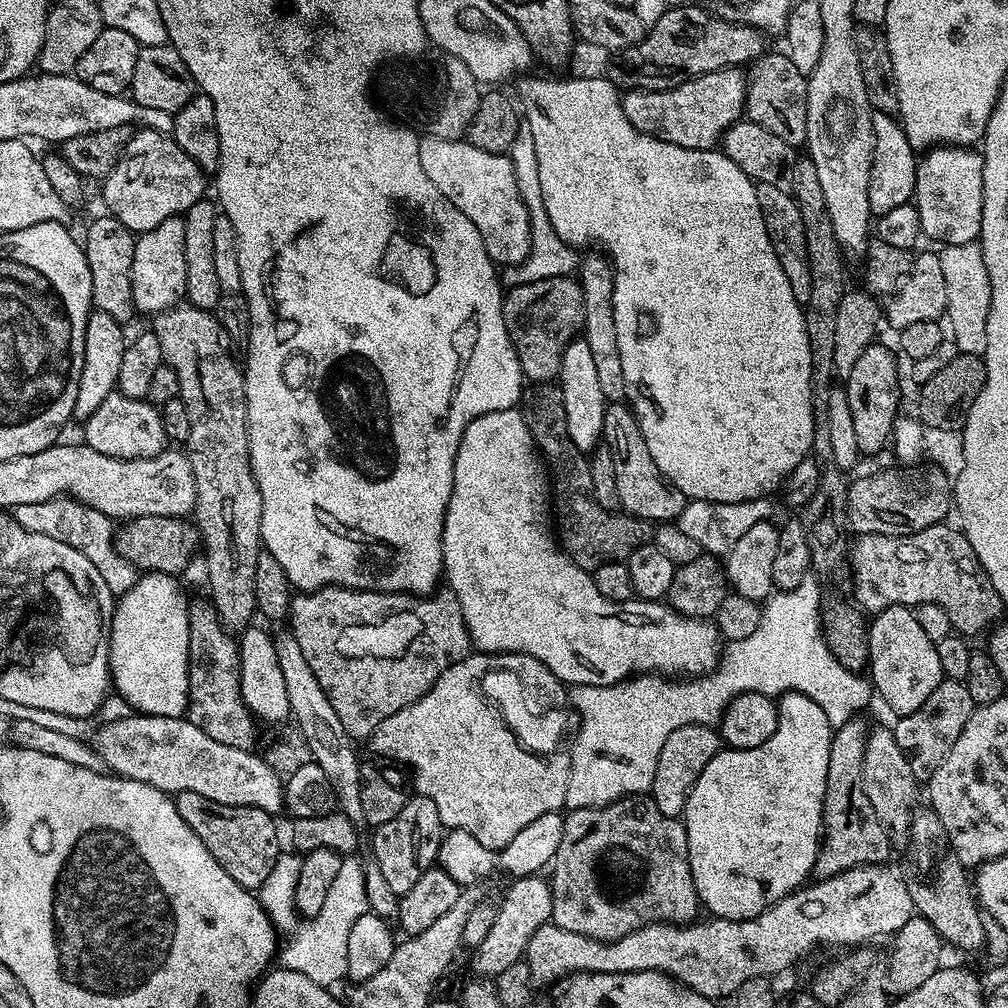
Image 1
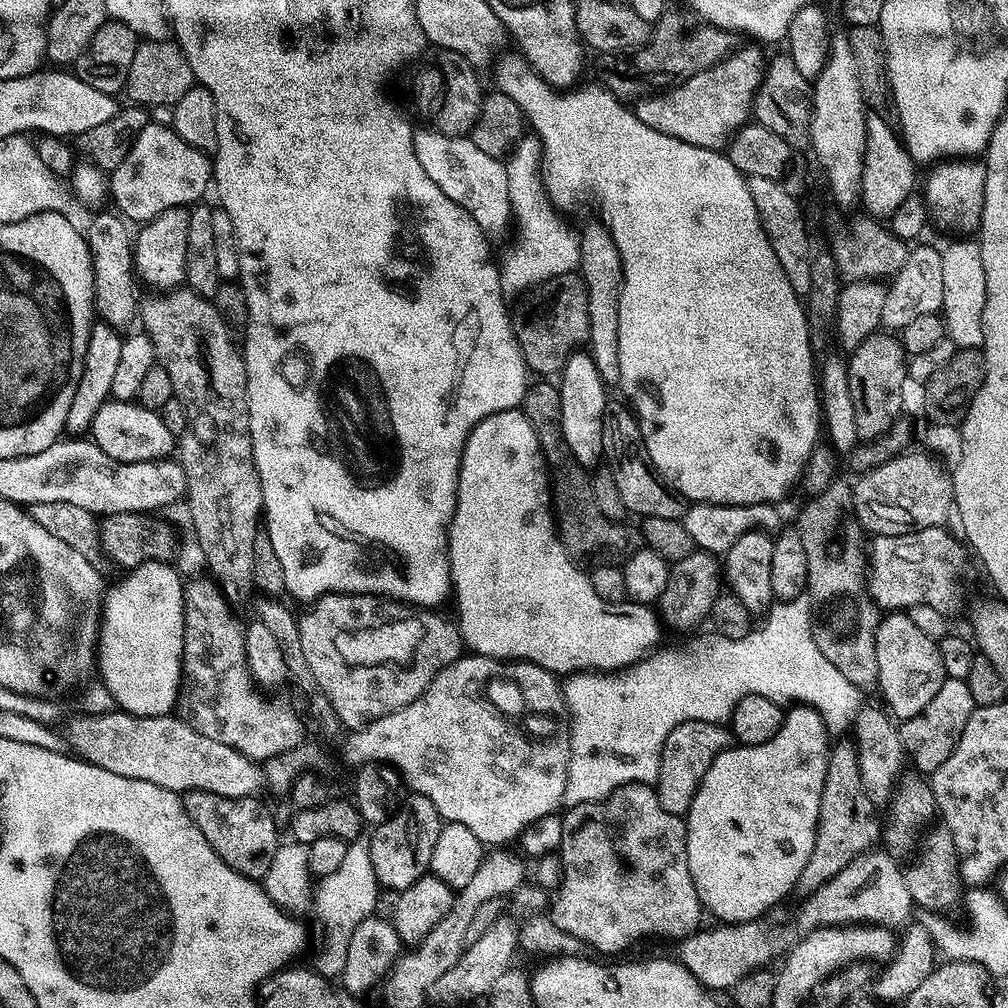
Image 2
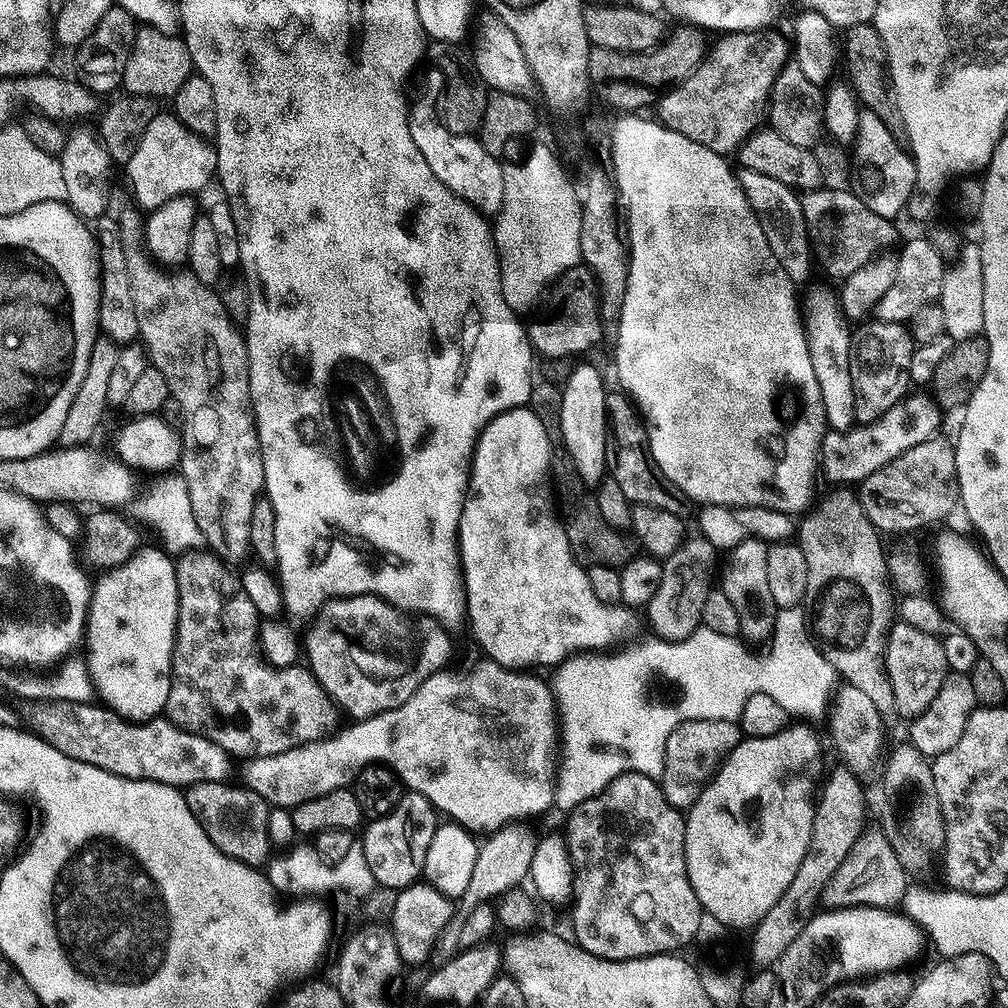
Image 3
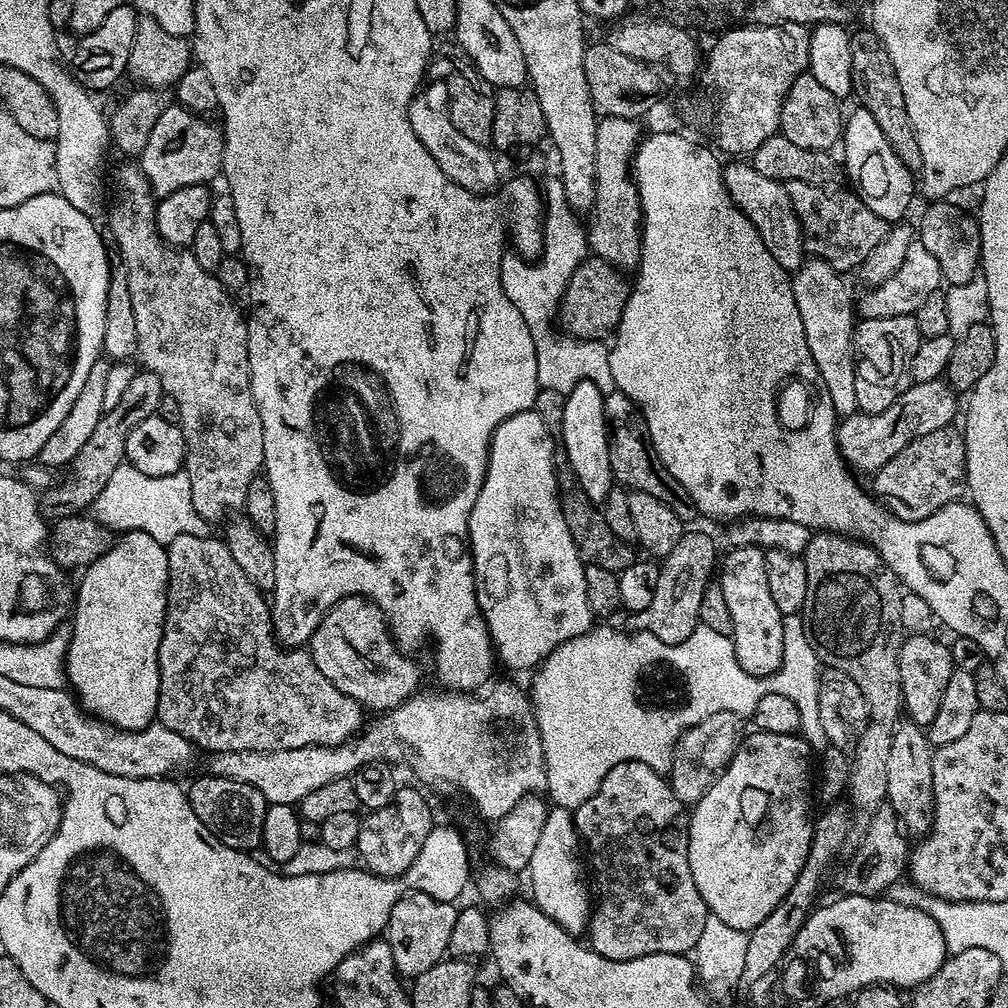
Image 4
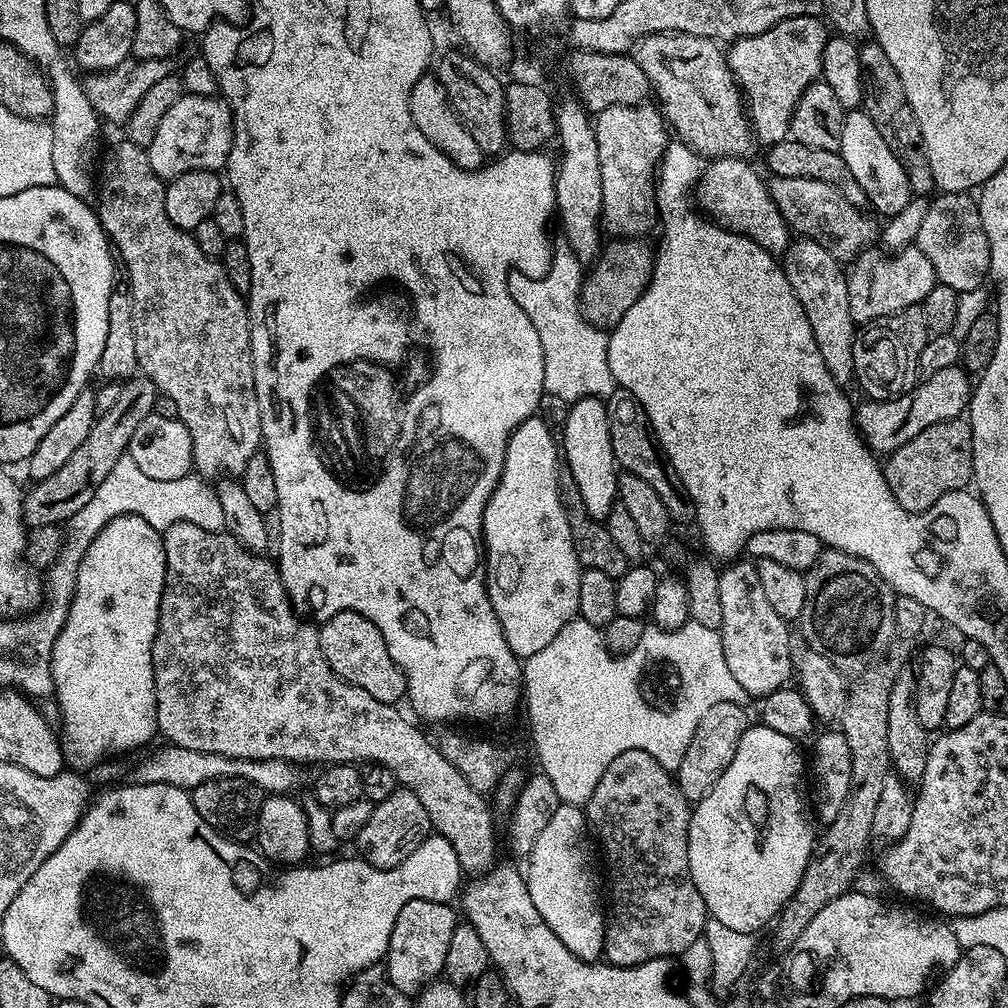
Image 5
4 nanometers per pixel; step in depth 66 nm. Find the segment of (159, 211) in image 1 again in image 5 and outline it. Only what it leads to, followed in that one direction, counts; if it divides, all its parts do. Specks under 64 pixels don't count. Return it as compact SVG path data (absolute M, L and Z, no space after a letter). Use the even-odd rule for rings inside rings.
M185 94L180 96L178 102L174 102L174 106L170 106L170 110L162 117L162 122L154 134L154 142L150 142L146 151L154 172L167 182L190 170L219 173L228 163L233 138L232 108L227 100L216 94Z

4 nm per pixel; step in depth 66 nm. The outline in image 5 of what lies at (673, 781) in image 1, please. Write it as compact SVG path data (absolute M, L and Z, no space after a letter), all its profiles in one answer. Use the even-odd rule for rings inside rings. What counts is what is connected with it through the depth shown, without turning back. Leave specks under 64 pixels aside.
M718 702L710 706L702 722L698 722L698 730L694 730L694 738L690 738L690 746L686 746L686 754L682 754L682 766L678 766L674 774L676 785L680 787L689 802L698 802L706 798L714 782L718 782L726 766L730 766L742 734L750 727L750 720L744 710L746 710L744 704Z

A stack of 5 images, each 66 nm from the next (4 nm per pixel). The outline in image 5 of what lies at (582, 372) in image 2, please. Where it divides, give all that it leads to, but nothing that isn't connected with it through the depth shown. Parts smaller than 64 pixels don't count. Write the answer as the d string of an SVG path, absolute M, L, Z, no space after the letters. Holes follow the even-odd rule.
M587 396L575 401L567 409L562 421L564 440L562 436L562 460L574 474L574 482L578 482L578 494L582 494L582 502L586 502L586 510L595 520L603 521L610 514L610 510L617 507L616 481L618 479L618 465L616 455L610 446L610 426L608 425L608 406L599 396Z

